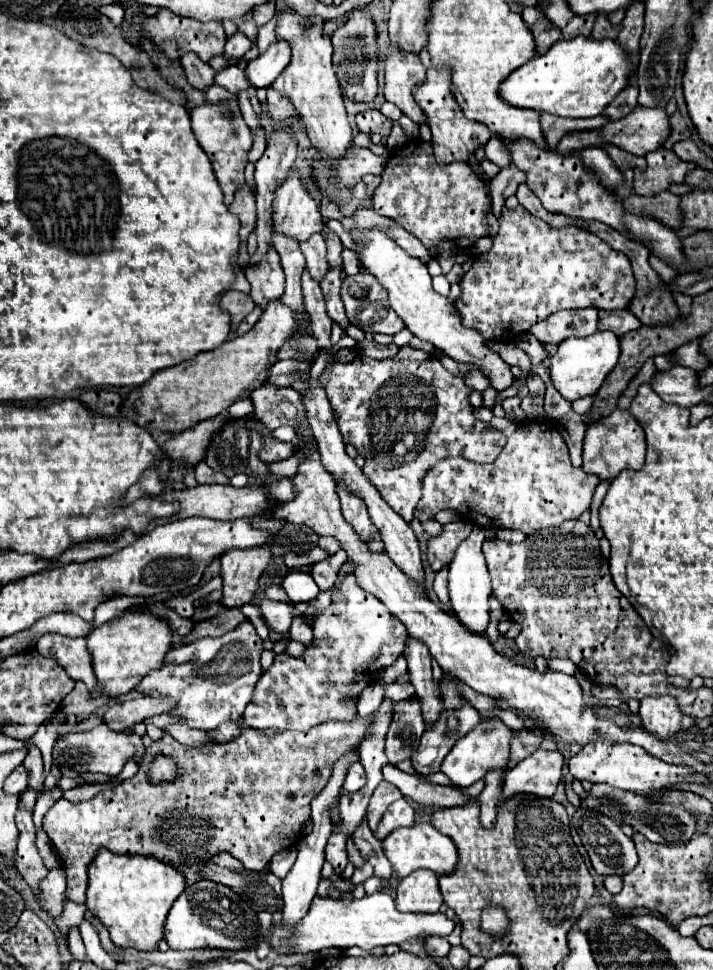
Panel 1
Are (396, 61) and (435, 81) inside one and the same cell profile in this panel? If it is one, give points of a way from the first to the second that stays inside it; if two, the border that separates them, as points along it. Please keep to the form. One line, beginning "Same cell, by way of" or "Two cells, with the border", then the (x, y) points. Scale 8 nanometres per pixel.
Two cells, with the border (427, 70), (426, 80), (422, 85), (417, 86), (413, 90), (413, 96), (418, 107), (426, 114), (427, 123)

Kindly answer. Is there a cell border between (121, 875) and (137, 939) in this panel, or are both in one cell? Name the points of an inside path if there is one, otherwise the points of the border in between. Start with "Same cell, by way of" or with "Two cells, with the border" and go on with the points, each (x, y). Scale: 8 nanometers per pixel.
Same cell, by way of (134, 915)

